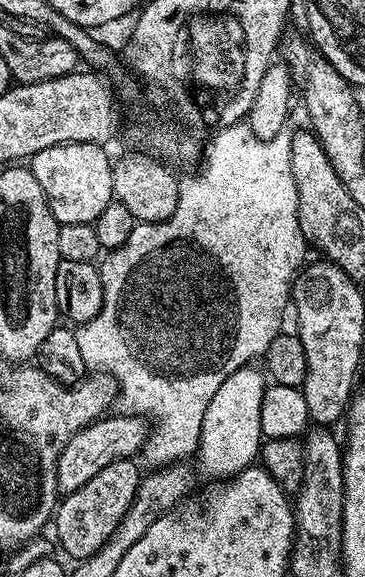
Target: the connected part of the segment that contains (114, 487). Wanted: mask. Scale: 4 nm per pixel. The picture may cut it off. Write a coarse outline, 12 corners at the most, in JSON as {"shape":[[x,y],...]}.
{"shape":[[114,461],[53,514],[59,545],[93,555],[117,531],[141,480]]}

